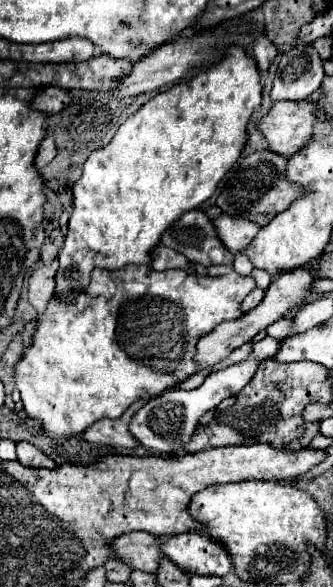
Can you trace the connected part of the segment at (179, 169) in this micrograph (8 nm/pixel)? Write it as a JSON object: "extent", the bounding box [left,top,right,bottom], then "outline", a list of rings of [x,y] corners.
{"extent":[54,47,262,303],"outline":[[[230,47],[226,59],[158,93],[118,127],[114,139],[106,147],[92,151],[84,163],[82,177],[72,189],[74,211],[68,221],[64,249],[58,253],[60,267],[56,273],[54,297],[76,303],[78,295],[88,289],[90,275],[96,267],[118,271],[126,265],[150,265],[152,251],[160,245],[160,235],[164,235],[184,211],[198,209],[210,199],[222,177],[240,159],[248,141],[248,121],[260,107],[260,93],[262,85],[256,63],[248,59],[240,47]]]}

